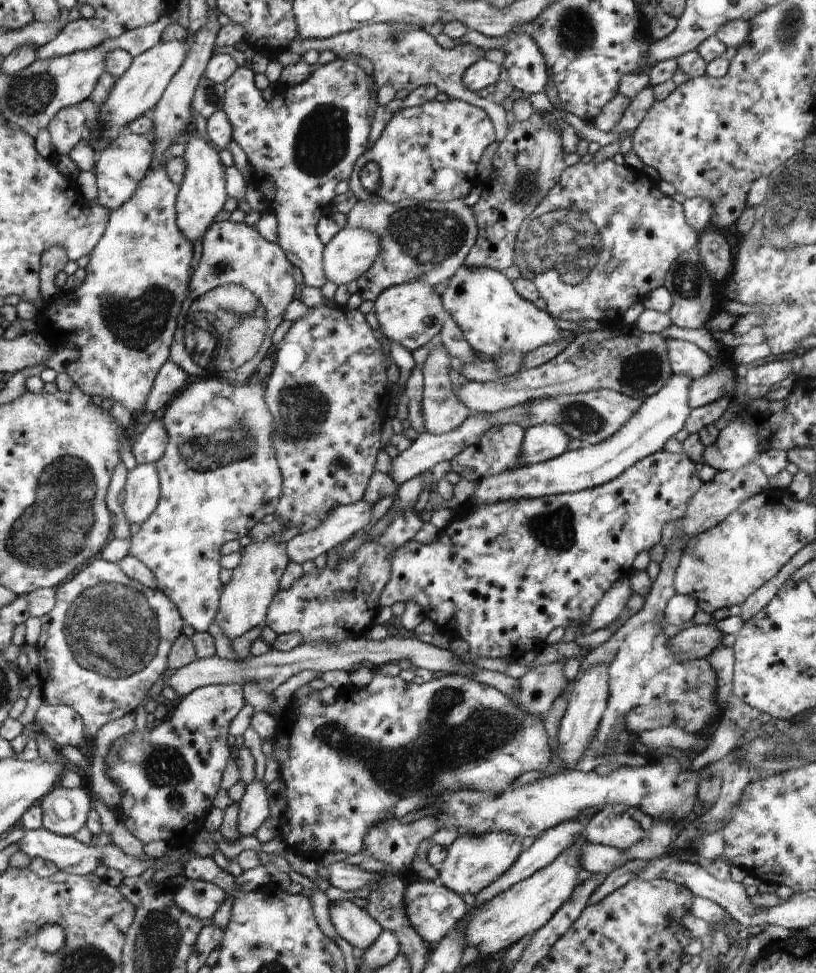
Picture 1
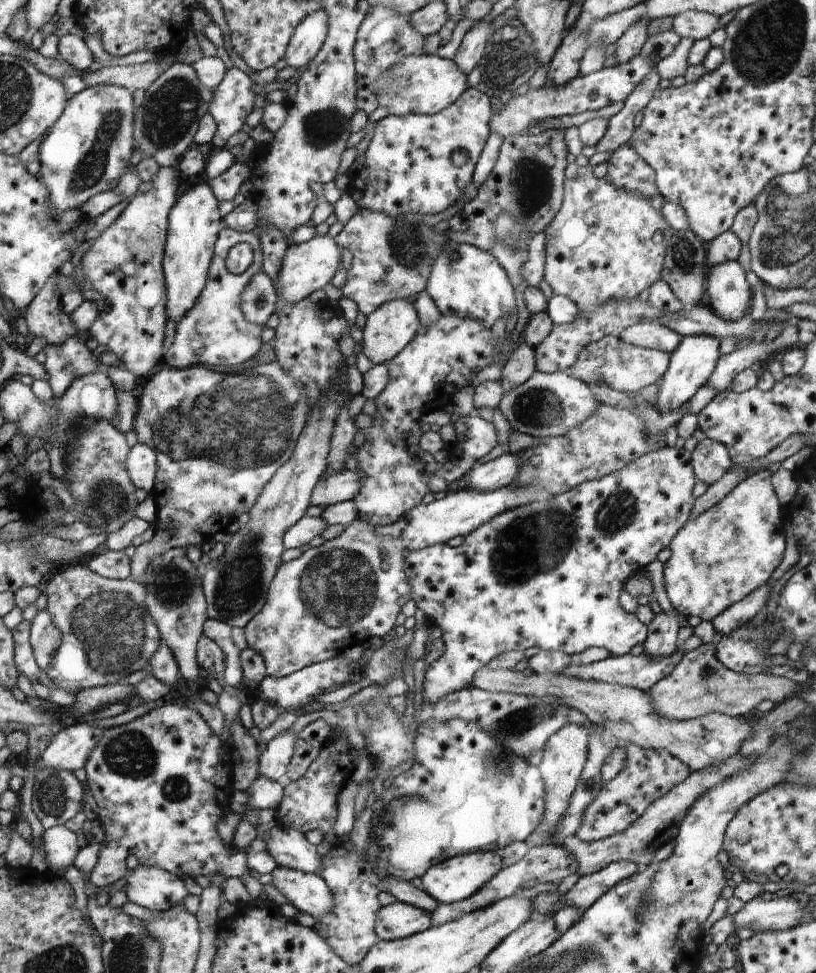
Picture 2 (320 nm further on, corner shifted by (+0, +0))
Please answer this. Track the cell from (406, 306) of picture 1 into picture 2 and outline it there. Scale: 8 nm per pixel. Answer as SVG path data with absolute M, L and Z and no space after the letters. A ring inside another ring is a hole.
M406 299L386 302L366 318L366 326L362 330L364 337L362 338L361 352L372 362L372 365L389 363L417 338L420 327L420 318L414 304Z

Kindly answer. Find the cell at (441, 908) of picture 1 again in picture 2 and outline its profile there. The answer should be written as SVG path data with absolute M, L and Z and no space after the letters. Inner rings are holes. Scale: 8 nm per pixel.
M396 901L380 908L375 916L375 934L378 941L396 941L417 935L433 926L430 913L414 905Z

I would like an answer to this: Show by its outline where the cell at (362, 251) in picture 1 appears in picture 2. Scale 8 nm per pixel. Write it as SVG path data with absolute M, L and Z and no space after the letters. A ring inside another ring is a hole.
M316 236L305 243L289 245L286 256L282 260L282 268L278 272L278 284L275 286L277 296L282 296L286 302L300 302L306 299L314 290L324 288L340 266L340 250L336 246L335 238Z

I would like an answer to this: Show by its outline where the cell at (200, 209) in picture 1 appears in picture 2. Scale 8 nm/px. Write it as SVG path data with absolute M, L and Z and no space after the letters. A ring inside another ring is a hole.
M200 182L191 184L182 192L182 196L178 198L177 204L173 210L169 212L170 215L170 248L166 248L166 292L170 292L170 300L166 300L166 310L170 312L170 320L172 322L180 322L186 312L193 306L194 302L204 285L208 280L208 271L214 256L214 247L217 236L220 232L220 222L223 217L218 212L219 201L213 194L213 189L210 188L209 182Z

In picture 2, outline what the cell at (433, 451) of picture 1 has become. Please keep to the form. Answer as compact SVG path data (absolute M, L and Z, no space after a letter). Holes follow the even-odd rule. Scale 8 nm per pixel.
M356 471L326 472L326 476L318 481L310 496L310 506L328 507L352 501L360 490L361 475Z

